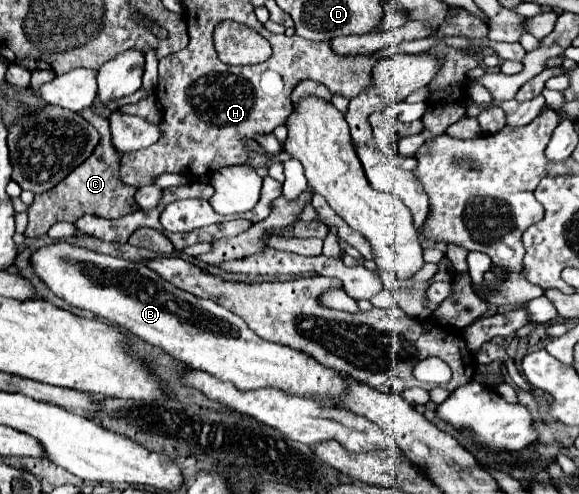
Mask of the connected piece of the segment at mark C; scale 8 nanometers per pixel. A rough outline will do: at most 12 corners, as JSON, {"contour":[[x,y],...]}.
{"contour":[[86,117],[102,135],[90,155],[28,207],[26,237],[86,213],[118,219],[138,209],[120,181],[122,155],[108,119]]}

